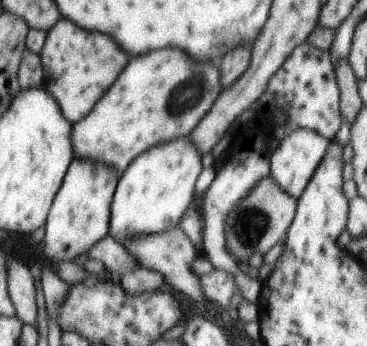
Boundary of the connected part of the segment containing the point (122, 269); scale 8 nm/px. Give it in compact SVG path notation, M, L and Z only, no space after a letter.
M110 233L99 239L98 243L88 250L88 255L89 259L102 261L102 268L120 276L133 270L136 266L142 266L133 254L128 253L128 250Z

